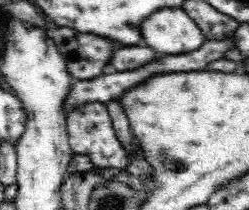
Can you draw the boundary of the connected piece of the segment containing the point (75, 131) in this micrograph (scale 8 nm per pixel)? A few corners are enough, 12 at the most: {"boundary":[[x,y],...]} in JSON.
{"boundary":[[94,101],[66,115],[74,155],[96,169],[130,163],[110,111]]}

